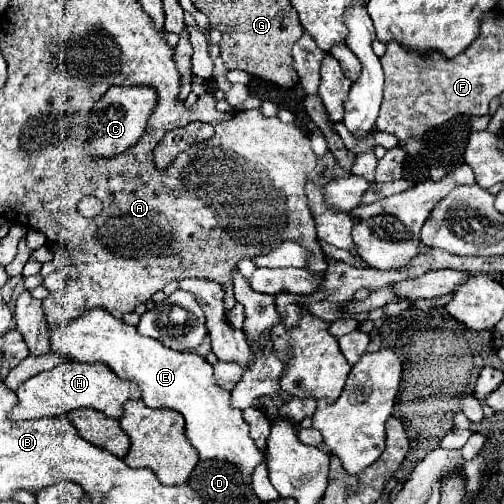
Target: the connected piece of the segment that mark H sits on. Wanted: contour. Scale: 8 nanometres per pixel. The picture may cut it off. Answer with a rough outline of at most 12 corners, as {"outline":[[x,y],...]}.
{"outline":[[66,359],[20,385],[12,421],[92,407],[120,417],[140,387]]}

